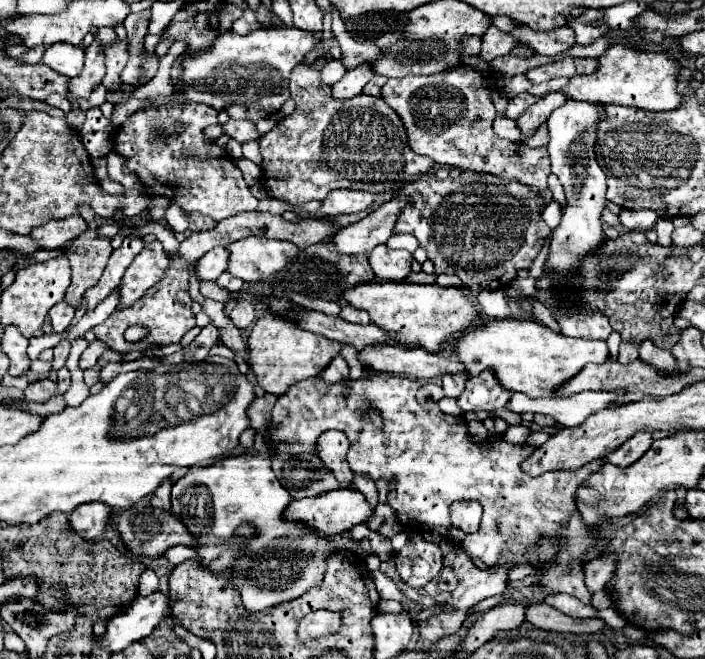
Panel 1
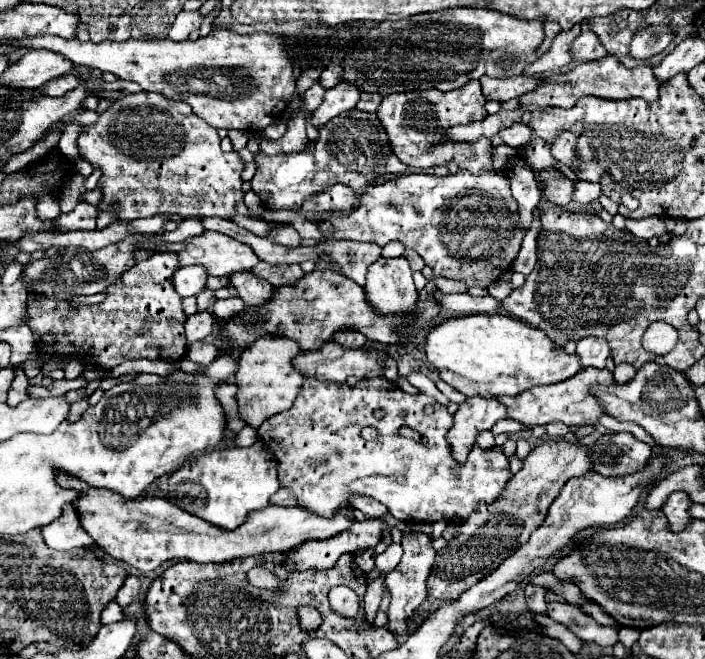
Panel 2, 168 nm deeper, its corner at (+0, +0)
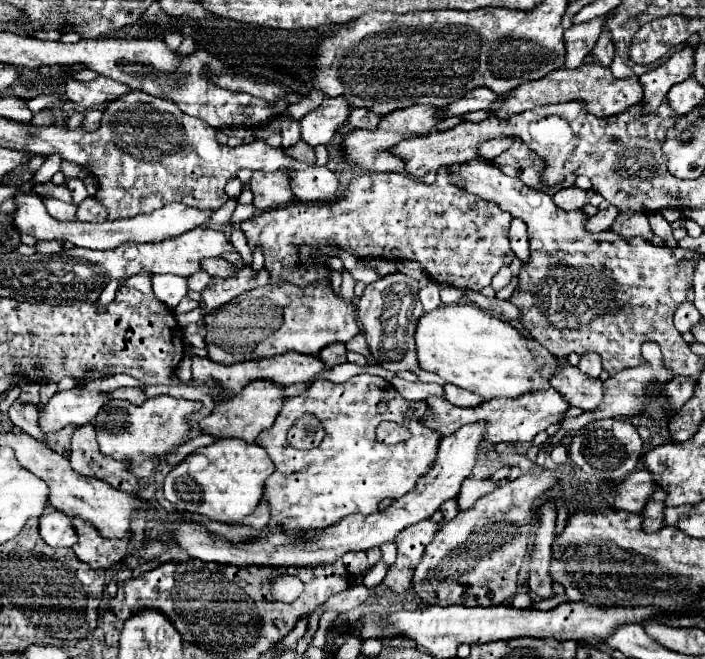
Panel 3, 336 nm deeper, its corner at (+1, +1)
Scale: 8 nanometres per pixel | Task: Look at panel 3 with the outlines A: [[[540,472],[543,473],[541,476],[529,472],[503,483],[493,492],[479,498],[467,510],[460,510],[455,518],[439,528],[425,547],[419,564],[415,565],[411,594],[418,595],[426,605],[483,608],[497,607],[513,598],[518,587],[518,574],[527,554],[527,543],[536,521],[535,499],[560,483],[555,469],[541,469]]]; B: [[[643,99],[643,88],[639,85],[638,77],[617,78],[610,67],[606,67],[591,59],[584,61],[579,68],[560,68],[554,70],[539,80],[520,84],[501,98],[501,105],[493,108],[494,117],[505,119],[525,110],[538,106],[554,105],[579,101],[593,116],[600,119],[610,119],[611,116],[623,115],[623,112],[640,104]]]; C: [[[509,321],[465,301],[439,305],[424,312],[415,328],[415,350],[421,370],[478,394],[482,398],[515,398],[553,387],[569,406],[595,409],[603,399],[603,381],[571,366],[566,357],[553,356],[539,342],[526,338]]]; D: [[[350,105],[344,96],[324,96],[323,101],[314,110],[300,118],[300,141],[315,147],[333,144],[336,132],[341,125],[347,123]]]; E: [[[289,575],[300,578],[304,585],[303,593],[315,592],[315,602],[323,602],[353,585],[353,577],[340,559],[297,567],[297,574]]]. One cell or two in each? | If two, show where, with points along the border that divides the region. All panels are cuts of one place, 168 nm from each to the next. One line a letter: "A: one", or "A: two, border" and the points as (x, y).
A: one
B: one
C: two, border (566, 361), (550, 375), (550, 386)
D: one
E: one

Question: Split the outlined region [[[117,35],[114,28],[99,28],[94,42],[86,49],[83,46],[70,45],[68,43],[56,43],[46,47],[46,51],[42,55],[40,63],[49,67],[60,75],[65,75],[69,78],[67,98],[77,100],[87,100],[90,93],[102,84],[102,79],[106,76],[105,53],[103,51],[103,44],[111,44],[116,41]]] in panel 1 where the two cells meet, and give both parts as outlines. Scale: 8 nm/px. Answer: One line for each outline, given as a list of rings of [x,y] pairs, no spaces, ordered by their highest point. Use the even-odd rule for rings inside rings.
[[[99,28],[94,42],[85,49],[85,61],[82,72],[77,77],[69,78],[67,98],[87,100],[90,93],[102,84],[106,76],[105,53],[103,44],[116,41],[117,35],[114,28]]]
[[[56,43],[46,47],[40,63],[60,75],[68,78],[77,77],[84,68],[85,49],[83,46],[68,43]]]

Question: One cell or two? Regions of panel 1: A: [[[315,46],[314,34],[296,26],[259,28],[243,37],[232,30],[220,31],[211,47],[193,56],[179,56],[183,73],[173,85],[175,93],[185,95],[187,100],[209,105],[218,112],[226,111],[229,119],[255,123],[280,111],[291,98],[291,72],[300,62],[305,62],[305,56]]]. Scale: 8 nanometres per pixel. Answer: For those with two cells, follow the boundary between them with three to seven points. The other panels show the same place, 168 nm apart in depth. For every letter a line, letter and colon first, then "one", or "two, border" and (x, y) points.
A: one

